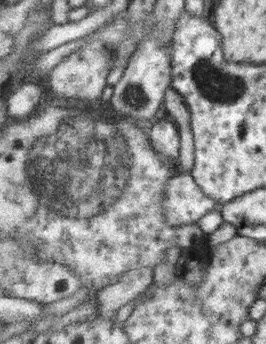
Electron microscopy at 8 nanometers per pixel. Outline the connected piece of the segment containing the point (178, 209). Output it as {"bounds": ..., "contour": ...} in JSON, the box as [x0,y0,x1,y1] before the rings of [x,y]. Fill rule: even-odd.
{"bounds":[163,173,222,226],"contour":[[[178,173],[167,184],[163,205],[169,223],[179,226],[197,223],[207,214],[220,209],[222,204],[201,189],[193,174]]]}

